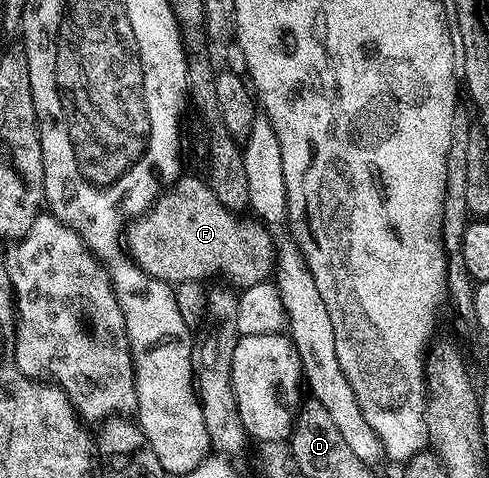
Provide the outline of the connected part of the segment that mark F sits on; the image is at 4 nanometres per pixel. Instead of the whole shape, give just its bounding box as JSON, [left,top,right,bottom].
[126,175,277,290]

